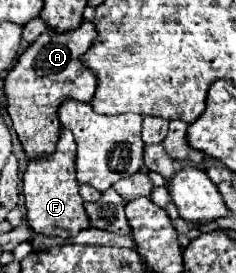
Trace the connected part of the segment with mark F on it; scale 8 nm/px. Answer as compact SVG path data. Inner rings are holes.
M61 130L55 154L41 160L31 160L25 170L23 196L27 208L27 224L37 234L69 240L75 238L81 230L91 228L83 200L79 196L79 184L75 180L75 148L77 144L73 134Z

